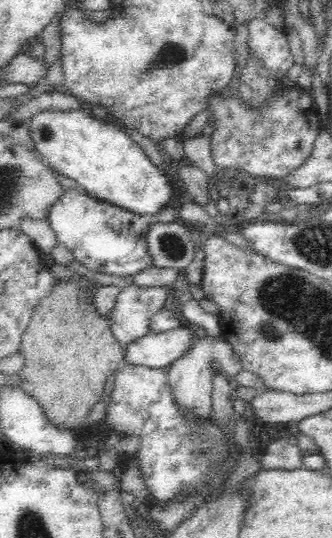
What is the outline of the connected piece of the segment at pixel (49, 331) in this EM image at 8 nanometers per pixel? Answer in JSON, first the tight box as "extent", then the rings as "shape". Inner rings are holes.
{"extent":[18,273,126,430],"shape":[[[74,273],[68,280],[56,280],[42,300],[34,306],[28,324],[24,329],[18,350],[24,353],[24,364],[20,370],[19,387],[34,398],[45,410],[50,423],[65,430],[74,430],[89,416],[91,407],[102,398],[105,382],[122,364],[126,348],[114,337],[108,316],[98,313],[92,296],[98,284],[86,276]]]}

